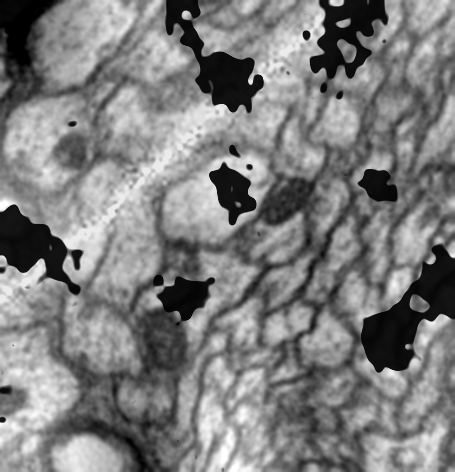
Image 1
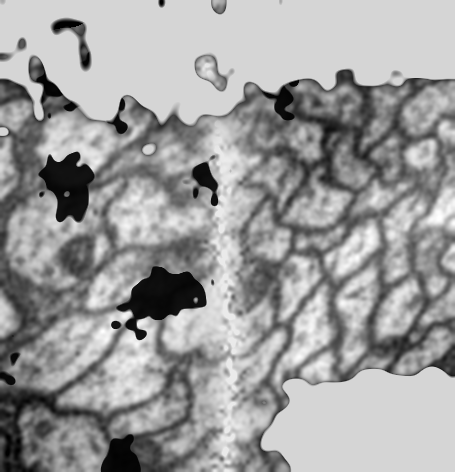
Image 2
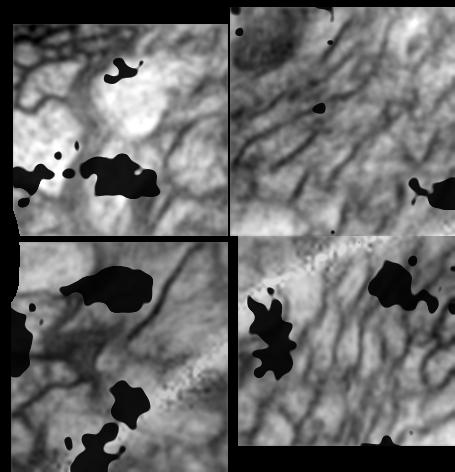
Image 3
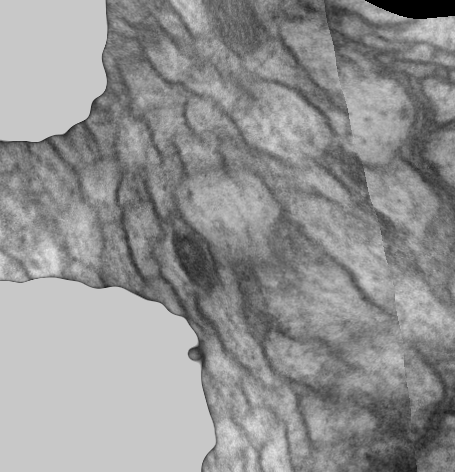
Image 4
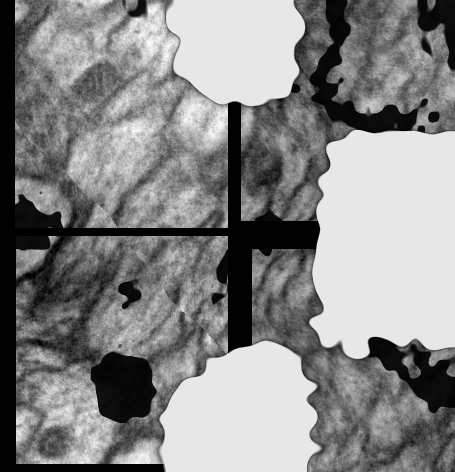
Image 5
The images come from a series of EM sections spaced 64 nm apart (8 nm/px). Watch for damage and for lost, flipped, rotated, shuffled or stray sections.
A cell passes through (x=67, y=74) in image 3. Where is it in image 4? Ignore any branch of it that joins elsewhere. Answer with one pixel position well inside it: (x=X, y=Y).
(x=454, y=102)

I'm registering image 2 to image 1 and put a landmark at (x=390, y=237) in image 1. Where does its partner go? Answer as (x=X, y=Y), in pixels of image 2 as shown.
(x=361, y=330)

